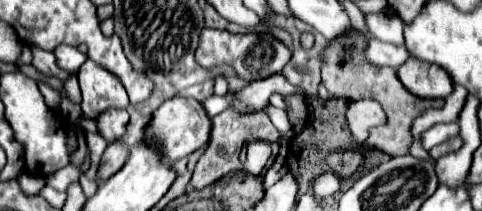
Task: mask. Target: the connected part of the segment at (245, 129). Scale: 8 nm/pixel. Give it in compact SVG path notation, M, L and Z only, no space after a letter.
M231 109L215 115L211 119L213 123L213 131L209 137L209 143L203 151L203 155L199 157L195 171L237 171L237 161L239 161L239 151L247 141L253 139L263 139L263 141L277 141L279 139L279 131L273 127L271 119L267 113L259 111L253 115L243 115L243 117L235 117L235 113Z

